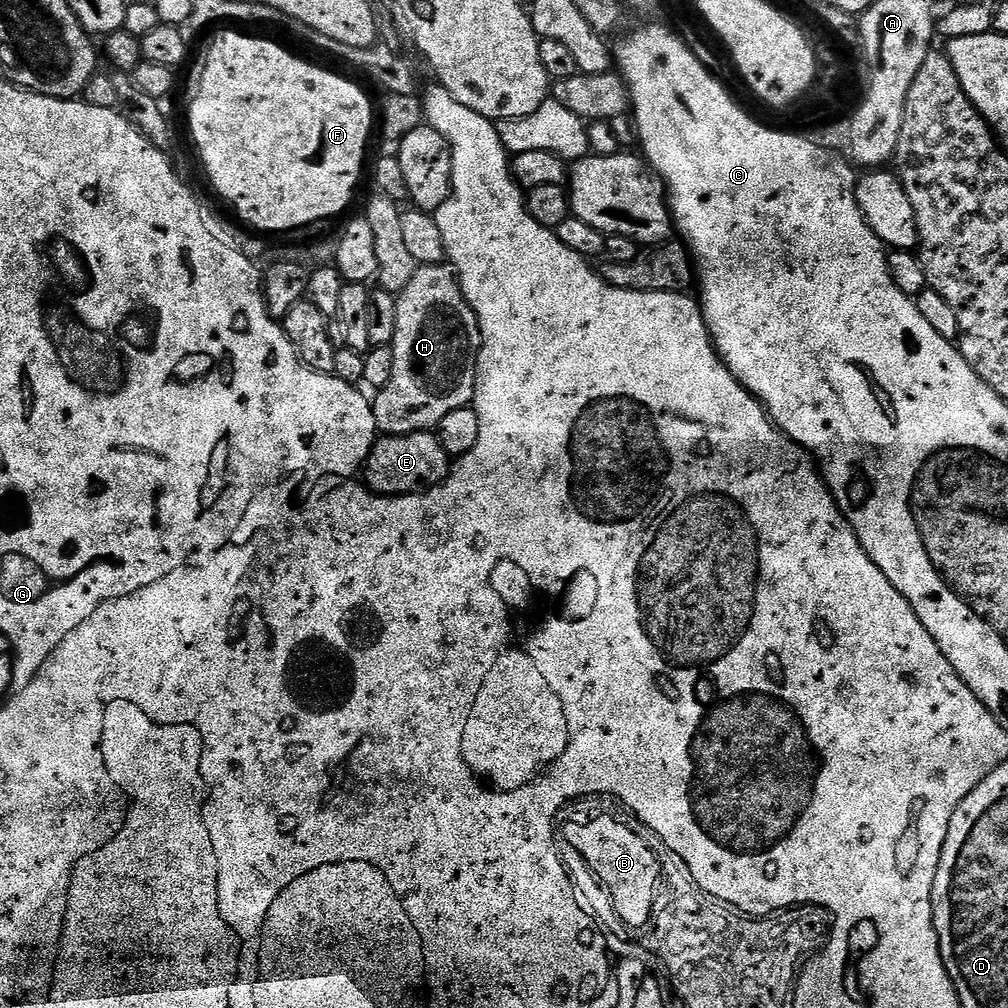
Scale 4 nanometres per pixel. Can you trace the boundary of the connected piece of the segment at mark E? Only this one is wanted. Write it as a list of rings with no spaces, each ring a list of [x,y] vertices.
[[[435,431],[411,432],[405,436],[384,434],[372,445],[368,460],[362,466],[362,480],[368,491],[377,496],[408,496],[441,484],[449,471],[450,457],[442,450]]]

